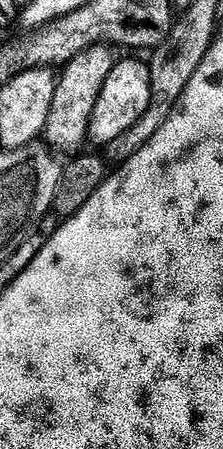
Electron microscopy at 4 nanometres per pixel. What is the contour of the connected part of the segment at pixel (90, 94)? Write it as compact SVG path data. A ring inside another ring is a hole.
M100 43L81 51L72 61L62 66L55 83L45 130L46 144L56 154L75 155L83 149L83 144L88 144L87 132L93 119L93 107L97 107L97 95L101 95L101 87L105 87L105 79L109 79L109 71L113 71L117 60L116 54L110 52L114 53L106 44Z

